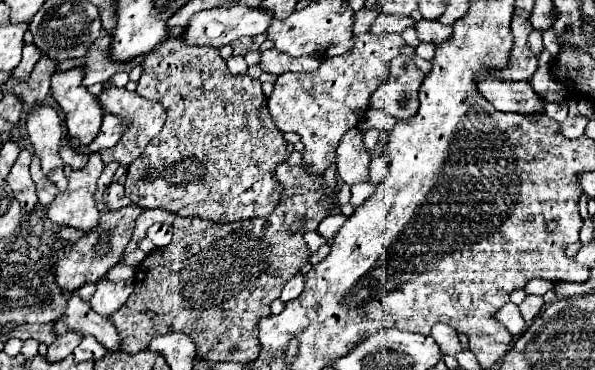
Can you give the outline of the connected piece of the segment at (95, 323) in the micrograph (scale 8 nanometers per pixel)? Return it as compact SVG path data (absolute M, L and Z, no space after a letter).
M72 294L68 300L66 316L62 316L62 320L54 322L54 326L56 326L58 334L76 332L80 336L94 336L110 352L118 352L120 344L122 344L112 320L96 314L90 308L90 304L76 294Z

